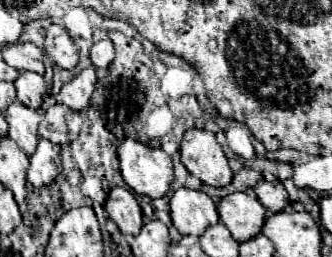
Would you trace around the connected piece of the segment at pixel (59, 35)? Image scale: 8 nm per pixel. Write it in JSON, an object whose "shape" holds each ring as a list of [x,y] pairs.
{"shape":[[[51,25],[47,29],[45,51],[61,69],[73,69],[79,61],[77,47],[63,25]]]}

